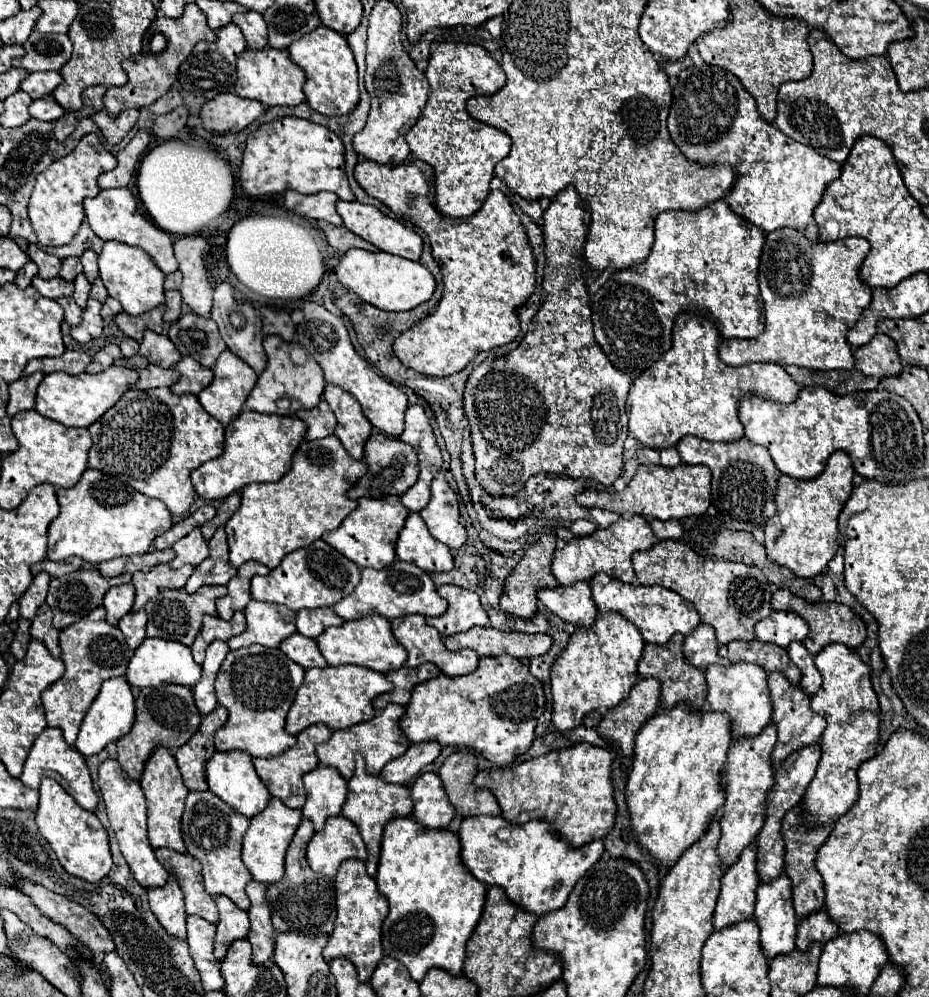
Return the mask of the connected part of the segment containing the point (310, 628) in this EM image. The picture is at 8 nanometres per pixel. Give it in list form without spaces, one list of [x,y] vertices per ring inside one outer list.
[[[316,608],[316,610],[300,610],[296,614],[296,628],[302,636],[316,638],[330,626],[340,626],[344,620],[334,614],[332,608]]]

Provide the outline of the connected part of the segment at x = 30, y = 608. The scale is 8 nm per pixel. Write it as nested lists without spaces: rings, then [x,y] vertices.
[[[40,572],[34,576],[34,582],[30,584],[30,588],[24,592],[24,596],[20,598],[20,616],[32,620],[36,610],[44,604],[46,594],[48,594],[48,584],[50,584],[50,576],[46,572]]]

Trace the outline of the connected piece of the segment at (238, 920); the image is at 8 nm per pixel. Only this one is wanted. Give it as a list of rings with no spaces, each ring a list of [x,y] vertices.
[[[216,896],[216,906],[220,910],[220,918],[216,922],[216,942],[214,942],[214,956],[224,960],[228,946],[234,940],[246,938],[248,934],[248,914],[240,910],[230,898]]]

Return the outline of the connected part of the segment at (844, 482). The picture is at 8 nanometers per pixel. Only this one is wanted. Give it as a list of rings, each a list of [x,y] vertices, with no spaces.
[[[840,450],[828,458],[824,472],[814,480],[794,480],[780,476],[776,494],[778,510],[776,516],[764,524],[764,548],[768,560],[786,566],[798,578],[814,578],[822,574],[838,550],[838,514],[854,490],[852,476],[852,462],[848,454]]]

